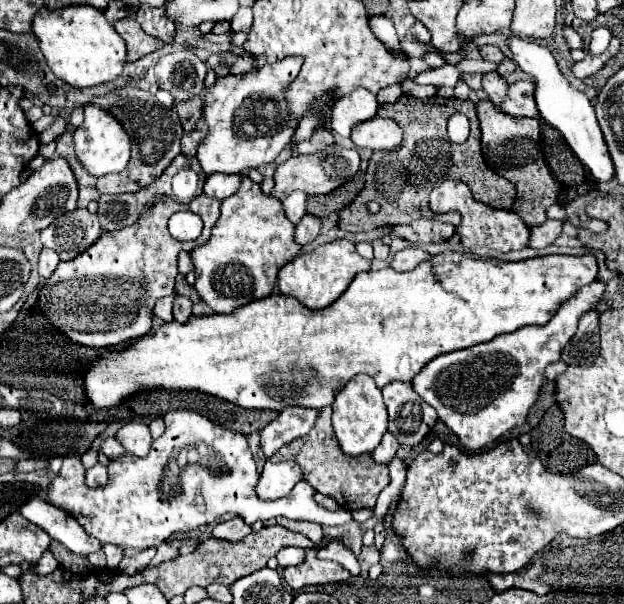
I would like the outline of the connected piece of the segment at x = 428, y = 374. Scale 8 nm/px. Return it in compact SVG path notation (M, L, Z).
M595 280L595 284L581 288L581 292L577 292L577 296L565 300L565 304L561 304L561 308L555 312L555 316L543 326L525 326L525 328L519 328L517 332L501 334L485 344L477 344L477 346L461 350L461 352L451 352L449 356L437 356L437 360L431 360L413 378L413 382L411 382L413 390L427 404L431 404L437 410L439 418L453 430L453 434L459 438L465 452L477 454L479 450L491 448L503 434L521 426L527 420L531 406L539 400L541 386L545 384L545 374L543 374L545 366L553 364L561 358L565 344L573 338L573 334L577 330L579 318L583 316L585 310L591 310L601 302L605 288L607 288L607 284L601 280Z

